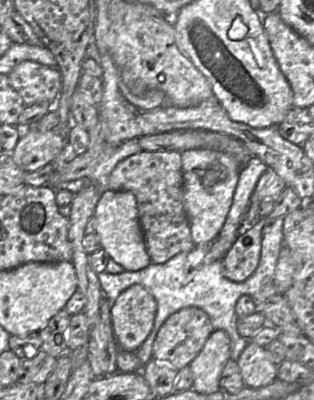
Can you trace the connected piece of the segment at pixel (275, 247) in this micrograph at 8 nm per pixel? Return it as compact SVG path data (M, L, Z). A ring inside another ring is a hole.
M277 218L273 223L265 227L259 263L252 275L243 282L233 282L223 276L222 260L214 260L210 256L211 244L195 245L192 250L181 252L163 264L151 263L138 271L125 270L119 274L110 274L104 271L97 274L102 292L112 305L120 293L132 285L143 286L156 300L157 312L153 328L136 351L136 355L143 366L152 358L154 340L165 320L171 314L186 307L202 309L209 316L214 330L224 330L228 334L231 341L230 357L237 362L249 341L238 333L238 316L235 312L236 302L242 295L249 295L254 302L257 301L256 295L263 286L273 282L278 256L283 246L283 219Z

